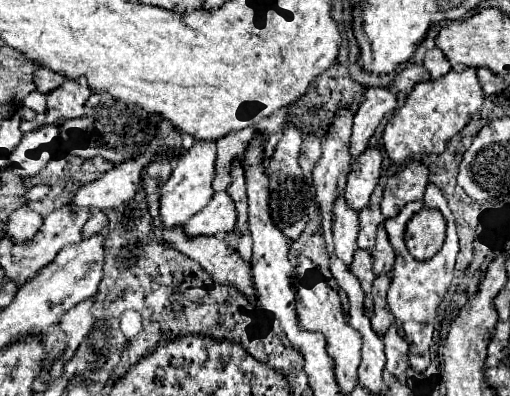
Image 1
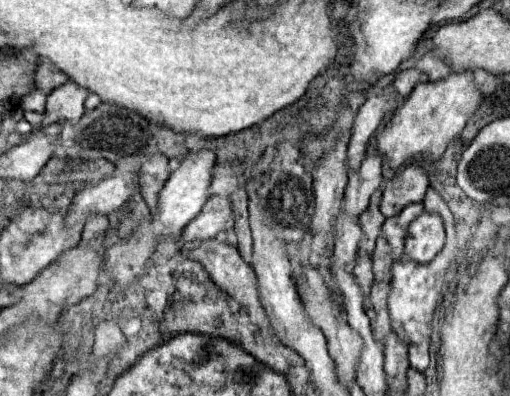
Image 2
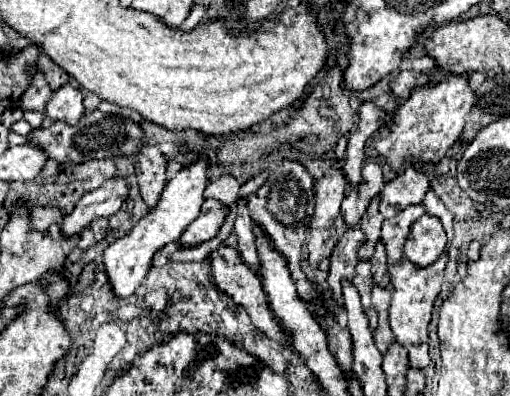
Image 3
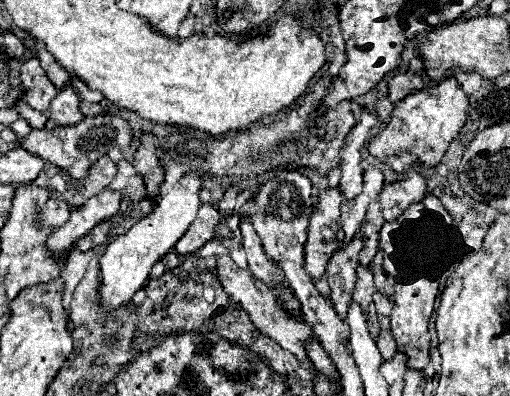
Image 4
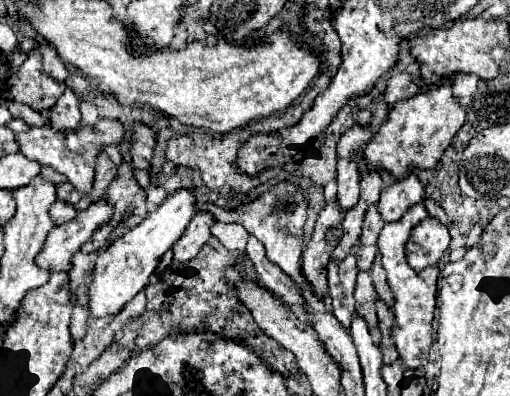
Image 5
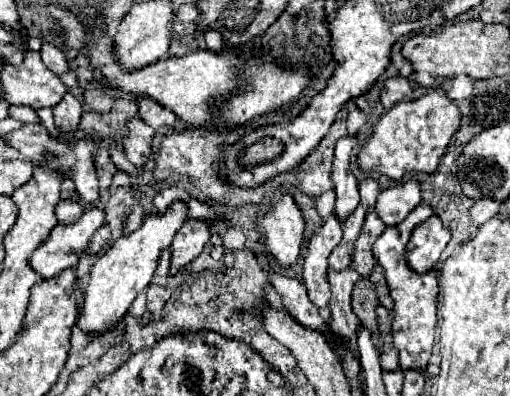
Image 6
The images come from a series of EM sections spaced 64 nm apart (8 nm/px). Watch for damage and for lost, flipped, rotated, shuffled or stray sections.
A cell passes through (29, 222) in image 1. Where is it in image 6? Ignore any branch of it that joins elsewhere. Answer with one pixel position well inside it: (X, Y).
(67, 212)

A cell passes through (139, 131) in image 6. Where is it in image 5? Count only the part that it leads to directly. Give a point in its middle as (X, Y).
(143, 152)

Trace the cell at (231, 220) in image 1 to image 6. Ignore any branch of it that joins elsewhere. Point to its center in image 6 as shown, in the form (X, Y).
(189, 244)

